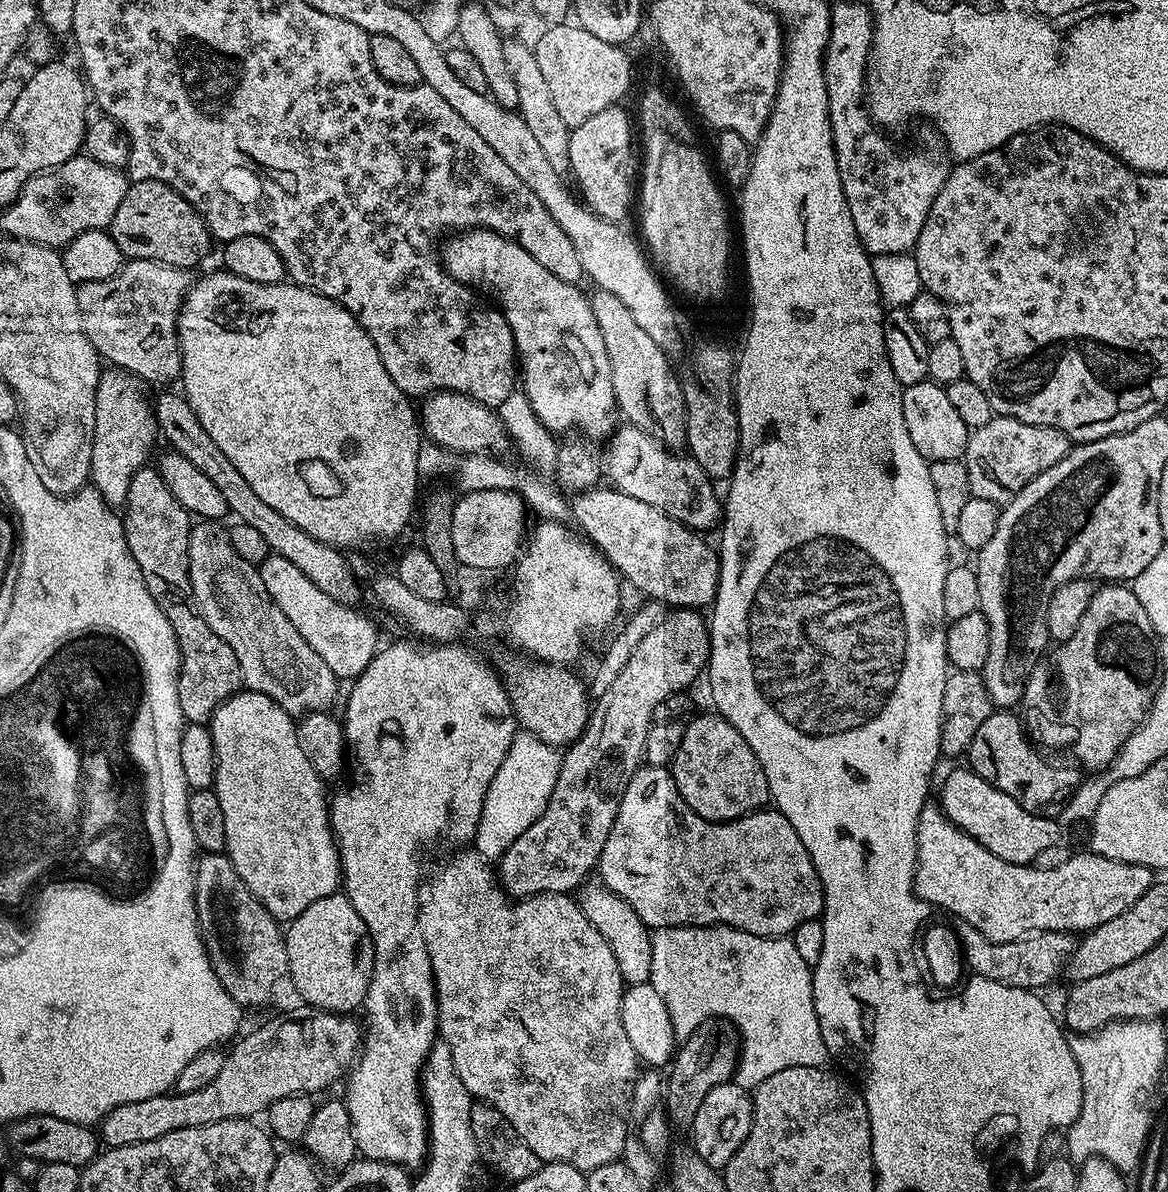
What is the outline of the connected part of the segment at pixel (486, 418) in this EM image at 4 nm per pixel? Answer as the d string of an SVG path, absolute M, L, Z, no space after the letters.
M434 392L423 404L424 409L418 412L423 435L440 448L457 454L504 454L500 452L510 448L510 437L499 415L474 398L457 392Z

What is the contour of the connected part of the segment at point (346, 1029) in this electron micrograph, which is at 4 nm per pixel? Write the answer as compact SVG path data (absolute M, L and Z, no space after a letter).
M299 1006L293 1012L288 1012L285 1016L276 1016L273 1020L265 1022L261 1028L256 1028L253 1032L248 1032L244 1037L241 1035L239 1039L231 1045L232 1049L227 1049L224 1065L221 1072L218 1073L218 1078L214 1078L214 1082L210 1082L210 1086L202 1086L202 1090L190 1090L190 1094L165 1094L163 1096L155 1096L154 1098L142 1098L142 1102L126 1102L122 1106L118 1106L114 1110L110 1110L104 1116L104 1119L99 1121L98 1136L108 1148L121 1148L127 1144L137 1144L138 1142L150 1142L154 1138L162 1138L162 1134L170 1134L174 1130L182 1130L190 1126L206 1126L210 1122L222 1122L223 1120L239 1120L241 1118L256 1118L256 1115L267 1113L268 1108L274 1102L278 1102L278 1098L290 1098L291 1096L312 1096L320 1092L323 1088L328 1088L336 1079L343 1077L345 1073L351 1069L356 1063L360 1049L362 1047L362 1028L352 1021L353 1017L348 1014L337 1014L335 1012L326 1012L323 1008L314 1008L311 1006Z

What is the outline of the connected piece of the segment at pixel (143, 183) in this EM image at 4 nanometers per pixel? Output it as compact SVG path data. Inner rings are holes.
M134 180L129 183L126 198L122 198L118 210L114 210L110 231L114 242L118 242L118 250L122 250L128 260L153 260L175 268L195 269L195 264L202 263L207 258L208 251L214 247L206 222L200 217L198 210L194 210L194 206L190 206L190 202L182 198L182 194L157 180Z

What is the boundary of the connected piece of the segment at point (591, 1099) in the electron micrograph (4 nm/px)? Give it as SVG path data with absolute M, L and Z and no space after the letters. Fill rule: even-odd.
M468 850L458 853L445 868L438 869L429 880L427 877L421 883L418 894L418 922L436 982L438 1036L450 1046L454 1069L469 1094L477 1101L492 1104L502 1114L506 1114L506 1122L514 1126L514 1130L520 1135L520 1141L530 1146L530 1150L534 1150L534 1154L538 1154L540 1161L545 1164L569 1164L579 1172L587 1174L598 1166L620 1160L624 1147L628 1144L628 1116L633 1115L632 1095L638 1075L634 1046L630 1046L630 1041L626 1039L620 1013L626 985L618 970L614 950L610 950L606 938L602 938L602 934L598 934L598 930L590 926L590 918L582 914L579 903L563 892L512 899L500 887L493 865L474 850Z

